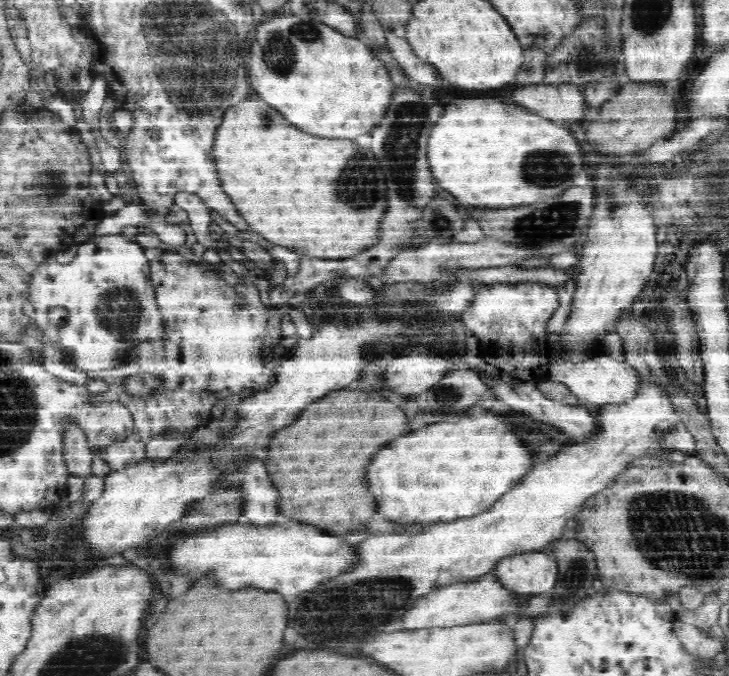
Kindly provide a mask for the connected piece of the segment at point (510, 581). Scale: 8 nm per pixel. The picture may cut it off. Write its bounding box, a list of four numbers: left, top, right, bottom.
[495,550,559,594]

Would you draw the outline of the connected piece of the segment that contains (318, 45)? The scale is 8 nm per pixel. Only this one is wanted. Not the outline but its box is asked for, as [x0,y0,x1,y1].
[248,14,398,140]

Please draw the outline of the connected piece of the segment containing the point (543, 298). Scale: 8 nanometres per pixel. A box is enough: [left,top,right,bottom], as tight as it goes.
[461,282,561,384]

